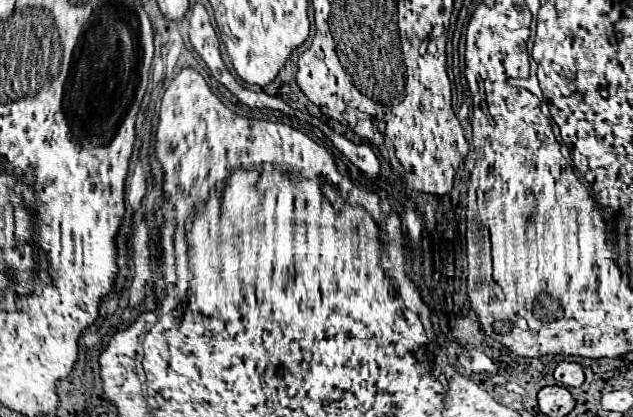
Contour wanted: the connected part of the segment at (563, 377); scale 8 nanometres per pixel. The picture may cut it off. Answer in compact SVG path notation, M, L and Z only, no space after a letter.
M562 362L554 370L554 378L556 378L556 382L560 386L566 386L566 388L582 386L582 382L584 382L584 370L576 362Z

